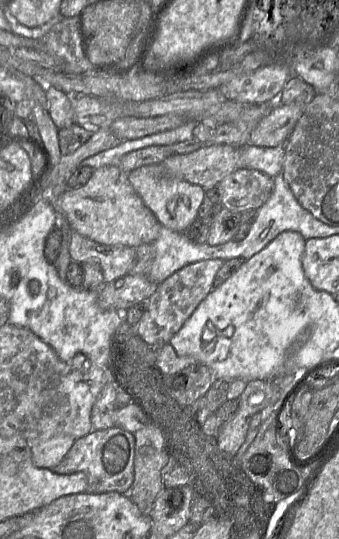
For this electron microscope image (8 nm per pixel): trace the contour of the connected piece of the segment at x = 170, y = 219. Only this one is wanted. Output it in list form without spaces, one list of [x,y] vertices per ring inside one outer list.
[[[151,164],[127,173],[127,177],[136,193],[161,225],[182,233],[197,218],[198,209],[206,196],[205,189],[175,177],[156,177],[157,174],[162,174],[160,166]]]

